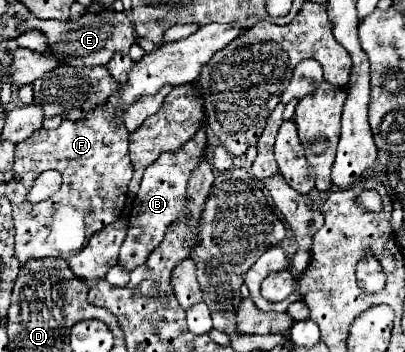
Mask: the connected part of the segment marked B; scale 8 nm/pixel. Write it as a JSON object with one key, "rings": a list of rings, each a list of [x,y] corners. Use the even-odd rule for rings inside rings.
{"rings":[[[205,128],[199,130],[191,140],[187,140],[177,152],[163,152],[143,174],[141,188],[133,200],[131,208],[131,218],[129,218],[129,228],[127,236],[121,244],[119,252],[119,264],[125,270],[133,270],[141,266],[147,256],[159,246],[159,242],[165,236],[165,228],[185,212],[185,186],[187,178],[193,172],[193,168],[199,164],[199,158],[207,146],[207,134]]]}

